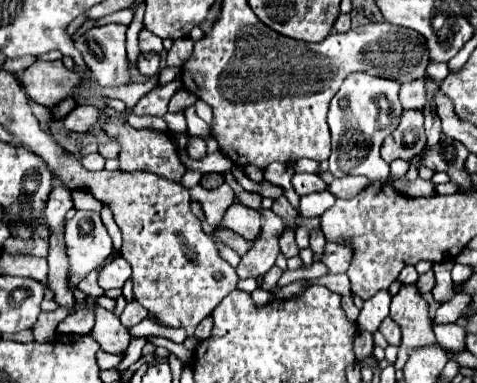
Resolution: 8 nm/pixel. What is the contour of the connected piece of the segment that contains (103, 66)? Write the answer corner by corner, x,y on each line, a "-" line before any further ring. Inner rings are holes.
111,23
91,27
75,39
75,47
83,55
93,79
103,87
129,83
125,31
125,25

